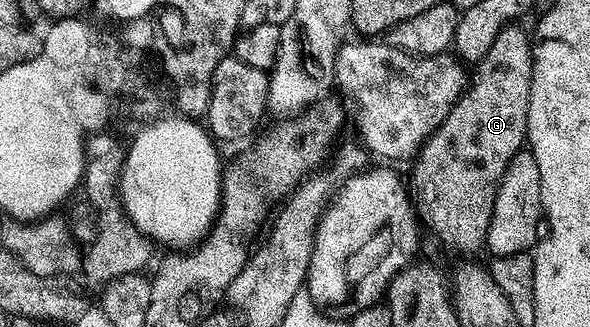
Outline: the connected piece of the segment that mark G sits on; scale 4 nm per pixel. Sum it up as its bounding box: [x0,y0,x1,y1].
[409,23,533,249]

